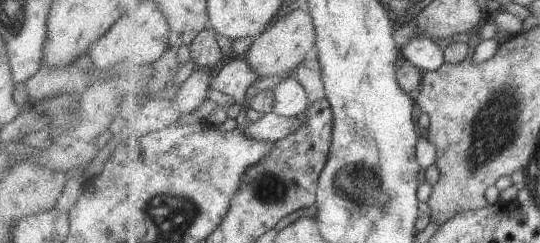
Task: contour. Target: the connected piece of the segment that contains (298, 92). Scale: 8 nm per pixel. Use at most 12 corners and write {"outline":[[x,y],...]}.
{"outline":[[295,76],[274,88],[273,112],[295,117],[310,106]]}

